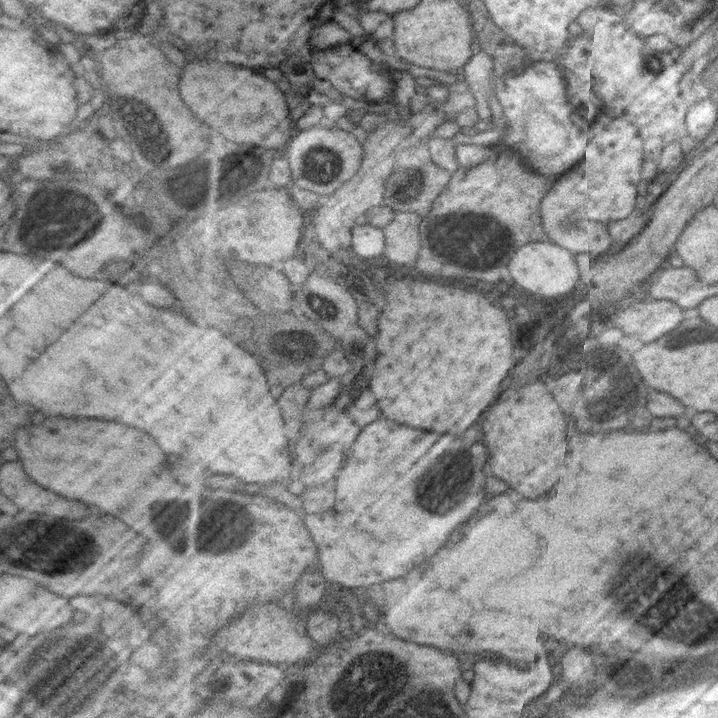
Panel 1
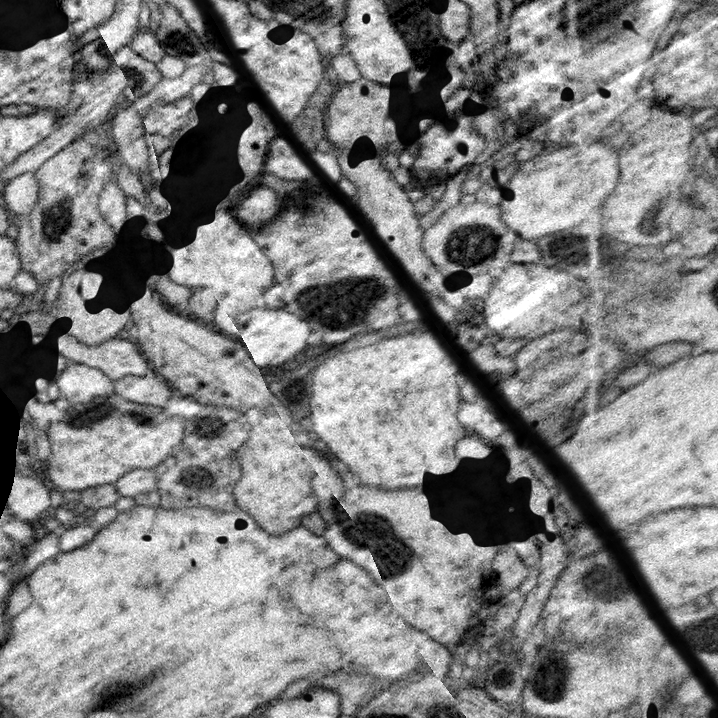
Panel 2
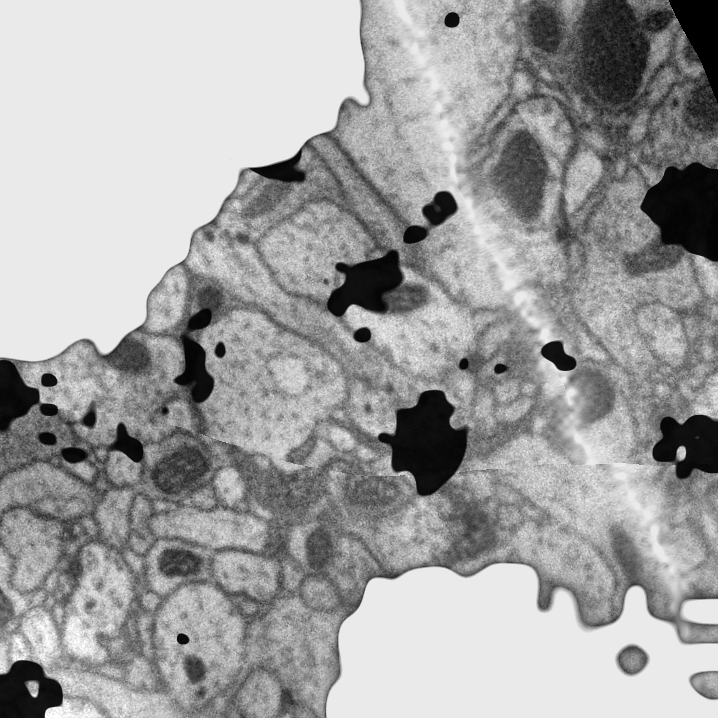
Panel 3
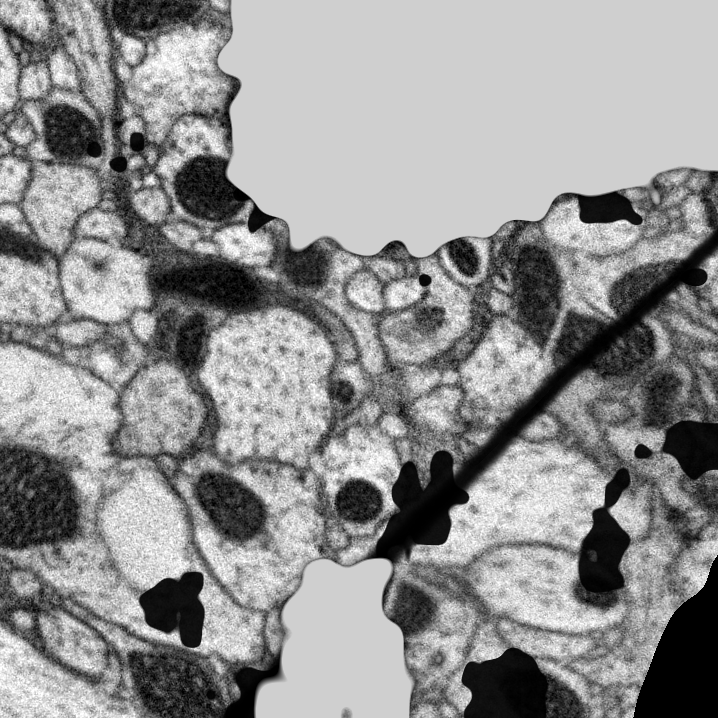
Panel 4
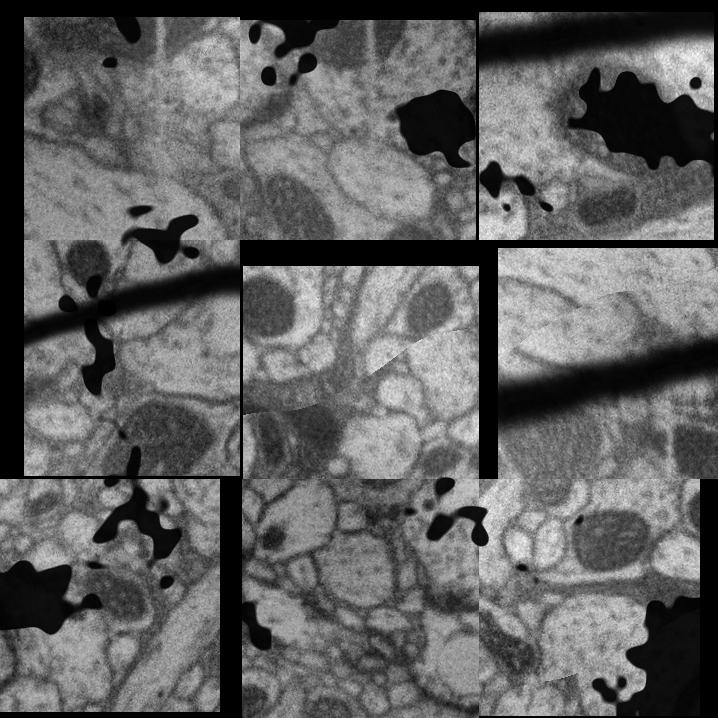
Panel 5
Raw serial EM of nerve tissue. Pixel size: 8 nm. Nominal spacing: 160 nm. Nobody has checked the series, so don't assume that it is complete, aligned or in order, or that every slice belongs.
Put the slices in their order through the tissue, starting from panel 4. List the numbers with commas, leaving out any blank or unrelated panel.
4, 5, 1, 2, 3

